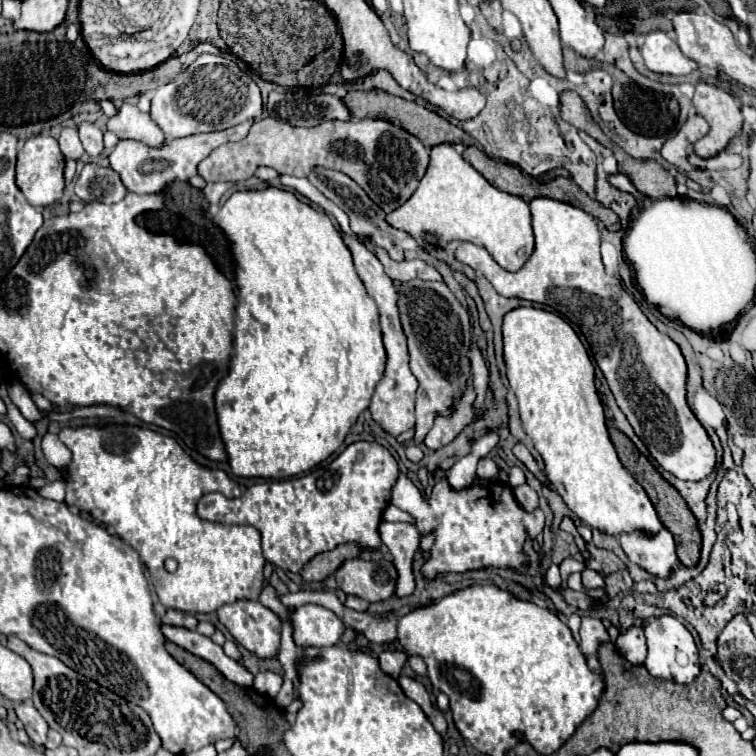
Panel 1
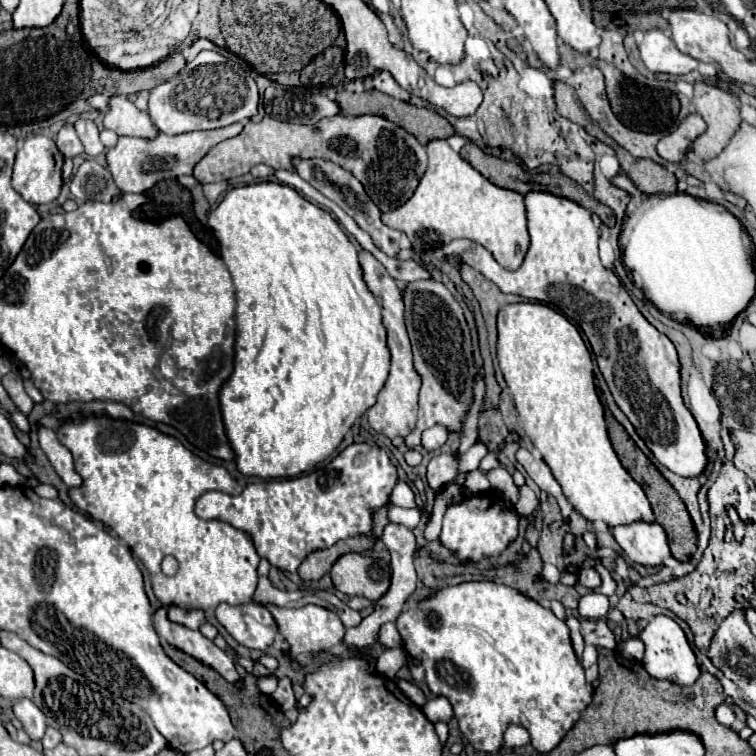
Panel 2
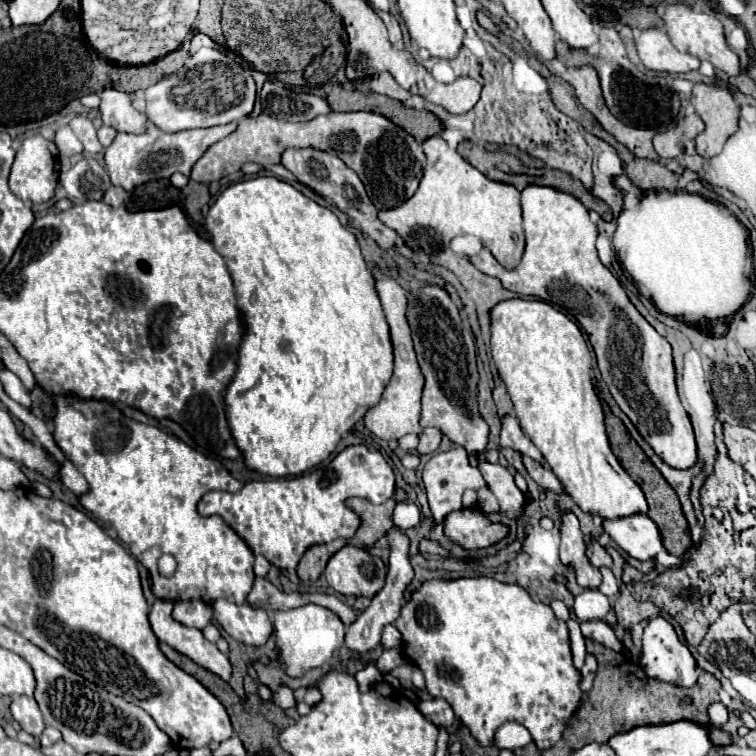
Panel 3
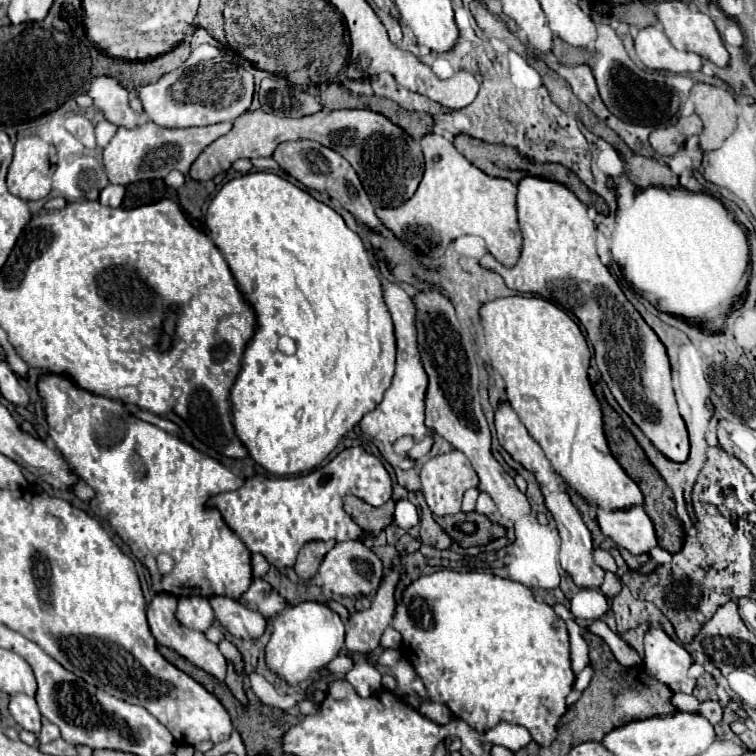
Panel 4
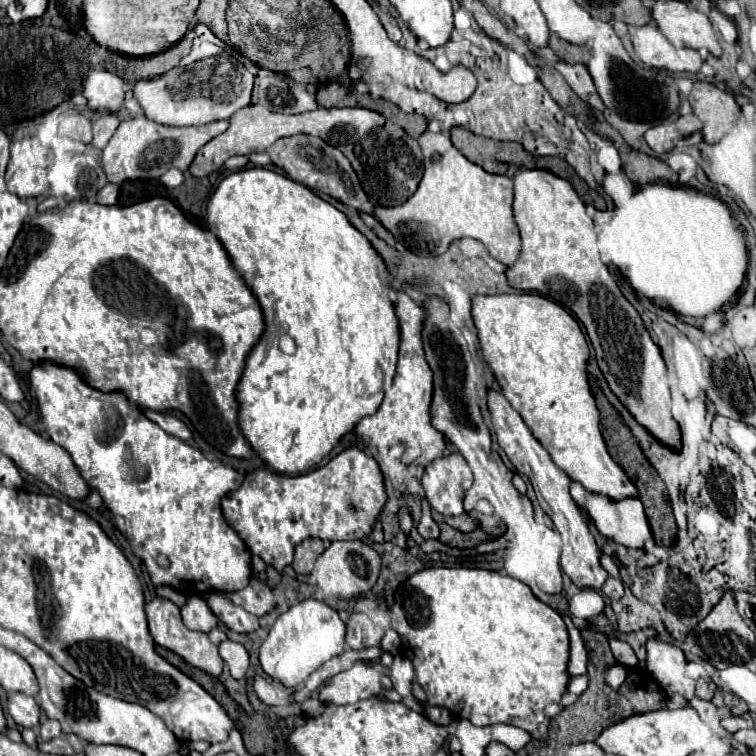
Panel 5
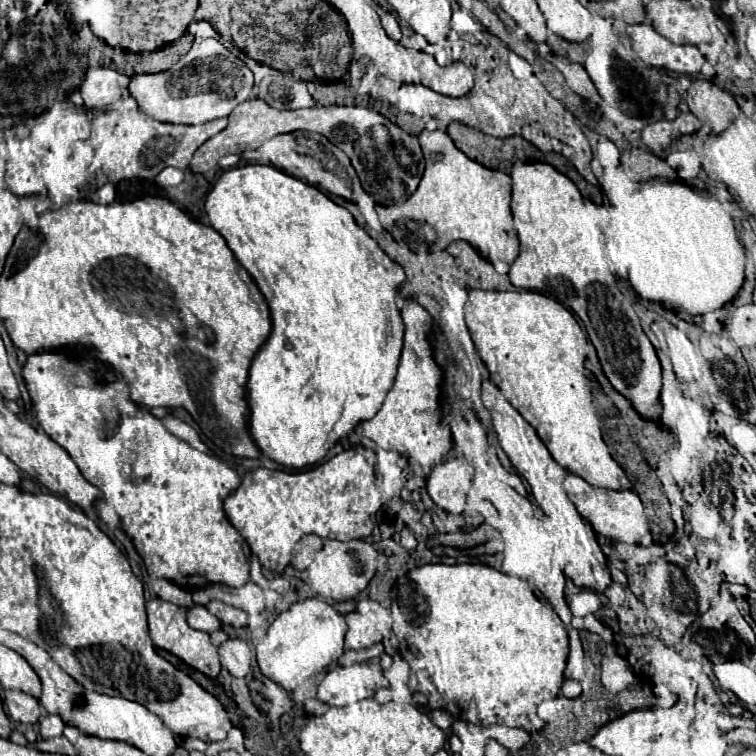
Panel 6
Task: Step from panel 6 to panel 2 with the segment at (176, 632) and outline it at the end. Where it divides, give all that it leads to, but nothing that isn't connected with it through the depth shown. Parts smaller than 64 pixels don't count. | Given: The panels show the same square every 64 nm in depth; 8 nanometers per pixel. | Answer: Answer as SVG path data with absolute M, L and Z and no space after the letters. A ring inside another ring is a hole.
M160 608L154 614L154 628L160 634L160 638L168 640L172 646L208 664L210 668L216 668L216 672L220 672L220 676L224 676L228 682L240 680L234 660L224 650L220 650L212 640L202 636L198 630L190 630L190 628L184 628L182 624L170 622L166 616L166 610L168 608Z

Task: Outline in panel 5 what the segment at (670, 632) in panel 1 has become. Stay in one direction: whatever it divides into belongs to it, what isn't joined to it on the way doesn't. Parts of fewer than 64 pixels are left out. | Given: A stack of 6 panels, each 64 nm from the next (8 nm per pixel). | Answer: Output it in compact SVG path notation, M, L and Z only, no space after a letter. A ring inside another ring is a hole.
M650 638L646 642L646 668L656 678L662 688L680 692L686 696L688 686L694 688L694 680L686 678L686 656L684 652L660 638Z

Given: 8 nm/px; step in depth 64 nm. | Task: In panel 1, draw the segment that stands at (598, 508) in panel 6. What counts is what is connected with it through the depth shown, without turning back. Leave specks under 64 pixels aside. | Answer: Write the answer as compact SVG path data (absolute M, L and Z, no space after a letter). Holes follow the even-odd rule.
M666 528L656 536L644 532L620 534L620 546L634 564L658 578L668 578L672 568L678 564L676 544Z

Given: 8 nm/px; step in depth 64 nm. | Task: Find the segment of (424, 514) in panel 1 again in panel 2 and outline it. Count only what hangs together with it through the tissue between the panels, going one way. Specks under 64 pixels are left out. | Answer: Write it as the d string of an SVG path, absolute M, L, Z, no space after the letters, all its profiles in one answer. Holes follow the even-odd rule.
M398 482L392 490L392 496L390 496L390 504L394 506L402 506L402 508L418 508L416 504L416 494L414 490L406 484L406 482ZM480 492L460 502L448 504L442 518L440 542L458 556L458 562L478 562L482 558L500 556L516 538L518 538L518 522L520 514L512 510L512 506L498 496L496 492Z

